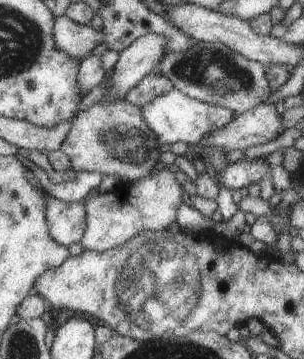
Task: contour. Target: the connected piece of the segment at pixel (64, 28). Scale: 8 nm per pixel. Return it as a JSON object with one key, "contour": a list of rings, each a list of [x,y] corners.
{"contour":[[[66,16],[55,18],[54,35],[56,48],[78,59],[90,55],[104,39],[102,31],[95,30],[92,25],[80,25]]]}

